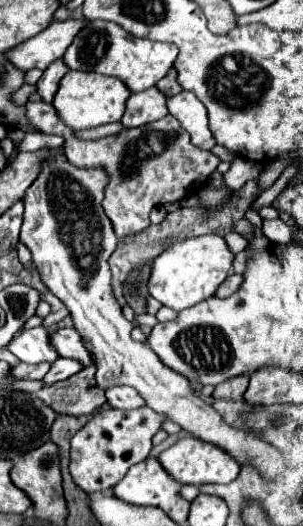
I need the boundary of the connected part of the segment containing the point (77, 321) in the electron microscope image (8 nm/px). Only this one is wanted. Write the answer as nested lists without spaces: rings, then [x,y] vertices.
[[[66,157],[44,163],[40,177],[24,195],[26,209],[20,231],[20,241],[32,251],[32,263],[38,269],[42,283],[66,305],[74,329],[82,335],[90,355],[94,355],[96,383],[102,389],[112,385],[134,387],[154,411],[168,415],[198,439],[222,447],[238,463],[250,461],[262,477],[274,479],[284,469],[284,459],[272,445],[250,437],[242,429],[226,425],[210,405],[192,393],[184,375],[166,367],[146,343],[132,341],[130,331],[134,325],[124,319],[110,285],[108,257],[116,249],[118,237],[100,205],[106,183],[108,177],[104,171],[78,169],[70,165]]]

